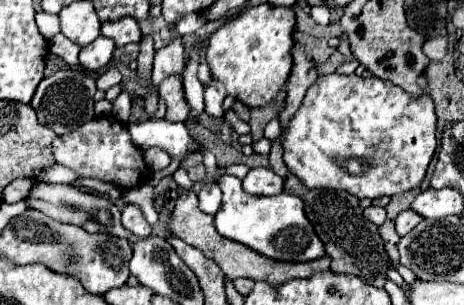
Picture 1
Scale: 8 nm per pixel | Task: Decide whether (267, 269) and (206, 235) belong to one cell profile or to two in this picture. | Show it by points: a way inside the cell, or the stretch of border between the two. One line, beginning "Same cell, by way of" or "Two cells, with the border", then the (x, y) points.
Same cell, by way of (235, 255)

